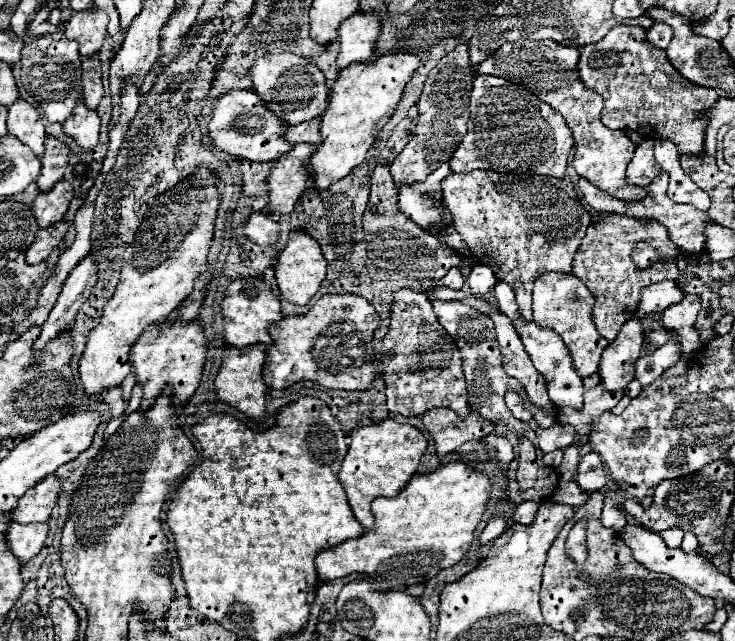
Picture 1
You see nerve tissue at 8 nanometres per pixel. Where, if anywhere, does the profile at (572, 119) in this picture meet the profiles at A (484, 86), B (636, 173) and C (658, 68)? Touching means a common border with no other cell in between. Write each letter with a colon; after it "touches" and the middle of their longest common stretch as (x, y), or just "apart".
A: touches (537, 96)
B: touches (626, 170)
C: touches (596, 93)

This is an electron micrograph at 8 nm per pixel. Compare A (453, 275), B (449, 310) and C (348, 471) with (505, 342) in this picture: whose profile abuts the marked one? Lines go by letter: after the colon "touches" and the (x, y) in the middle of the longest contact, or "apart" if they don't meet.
A: touches (449, 287)
B: touches (492, 323)
C: apart

